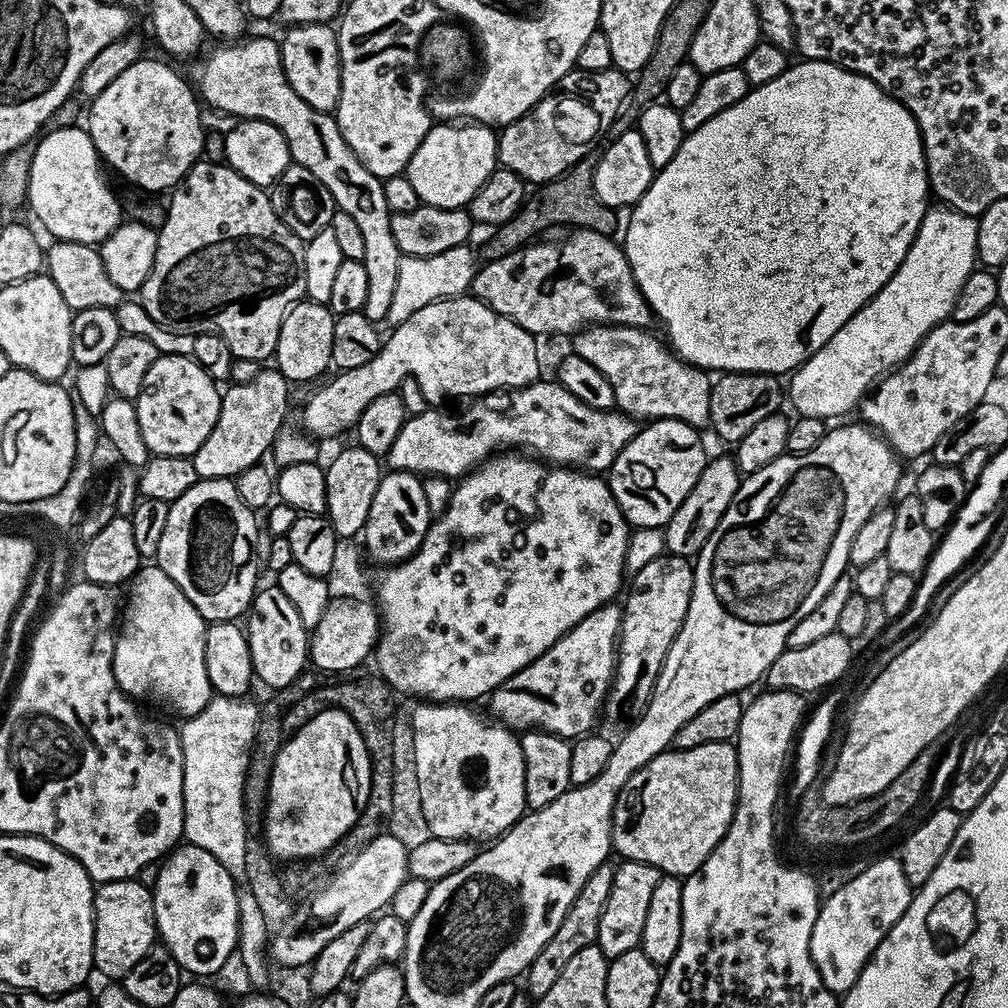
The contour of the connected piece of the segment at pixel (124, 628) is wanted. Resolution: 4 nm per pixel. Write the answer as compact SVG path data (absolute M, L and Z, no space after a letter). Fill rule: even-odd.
M158 566L141 567L131 581L131 588L114 646L112 669L118 686L137 702L153 700L181 712L181 717L196 716L214 695L206 678L204 616L198 614L170 574Z

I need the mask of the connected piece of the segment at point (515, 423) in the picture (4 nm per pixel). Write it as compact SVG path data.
M552 378L527 384L513 396L516 397L505 412L484 412L474 417L472 424L461 428L456 428L454 417L436 412L440 410L408 416L402 430L398 430L398 438L394 438L394 446L386 454L387 467L424 476L463 478L493 454L520 449L553 466L604 474L638 431L637 421L625 412L594 410L594 406L578 402L570 390Z

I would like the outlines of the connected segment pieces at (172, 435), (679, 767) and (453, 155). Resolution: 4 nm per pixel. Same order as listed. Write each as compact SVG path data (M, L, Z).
M157 355L154 366L146 370L146 382L142 382L142 390L134 401L138 430L142 430L142 442L146 442L149 453L153 456L192 457L198 446L206 442L206 434L214 430L214 422L218 422L221 395L217 381L212 379L212 375L197 360L191 360L189 356Z
M706 742L706 746L659 752L628 779L620 791L620 797L616 799L612 815L615 855L620 855L624 860L646 862L662 874L677 878L693 876L706 862L714 846L718 846L734 818L738 785L740 771L736 750L729 742Z
M440 122L429 128L418 150L414 150L414 158L410 158L406 175L410 186L418 190L418 198L423 203L439 208L462 208L472 201L474 194L478 194L482 182L486 182L486 178L490 178L490 174L497 167L497 133L489 125L475 122Z

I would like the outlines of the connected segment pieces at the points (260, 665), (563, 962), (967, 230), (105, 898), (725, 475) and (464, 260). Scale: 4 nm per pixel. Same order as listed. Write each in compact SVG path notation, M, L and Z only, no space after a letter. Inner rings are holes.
M261 587L252 597L252 607L246 613L247 620L246 631L255 678L262 679L266 686L275 690L281 690L287 684L294 683L310 658L310 630L302 626L302 618L298 618L298 610L294 610L290 598L286 598L286 594L282 594L278 587Z
M608 862L600 864L598 870L594 870L594 874L590 874L590 878L586 878L586 884L582 886L578 898L574 898L566 918L562 918L562 926L558 926L558 930L554 930L554 938L550 938L550 942L546 942L546 946L542 946L542 950L538 950L538 958L534 958L534 962L528 967L526 992L529 997L539 998L542 994L546 994L546 990L550 990L550 986L554 986L554 981L562 975L563 968L570 963L570 958L574 958L574 954L578 954L578 950L582 950L582 946L596 943L598 922L602 918L606 898L610 898L610 886L613 880L614 868Z
M947 206L929 207L922 218L918 234L906 250L906 258L902 258L902 266L894 270L890 282L815 352L805 364L801 364L791 373L789 384L786 384L786 396L797 408L800 416L813 416L819 420L831 421L831 416L844 416L855 409L860 401L868 395L870 389L881 378L888 375L893 368L899 368L911 356L912 351L922 343L938 325L944 323L952 315L954 298L958 298L958 290L966 283L966 278L978 264L976 243L978 242L977 217L962 214L956 208Z
M135 878L131 880L111 880L108 884L100 884L94 892L94 907L96 909L96 925L94 926L94 950L92 963L97 973L108 976L109 981L119 981L127 972L134 970L138 962L148 952L151 952L158 940L156 919L154 918L154 902L152 889L139 884Z
M731 455L720 456L717 460L716 457L709 459L702 474L698 474L698 482L694 482L694 490L686 494L682 506L674 510L674 514L662 529L665 549L674 556L695 557L696 553L702 550L706 538L714 534L722 514L726 514L734 494L740 488L741 479L742 473Z
M463 244L442 254L430 254L430 258L404 256L398 266L398 286L394 286L394 299L390 302L387 323L390 322L392 326L401 324L410 318L410 314L422 310L422 306L430 306L430 302L465 295L472 287L478 267L476 256L470 249L468 244Z

